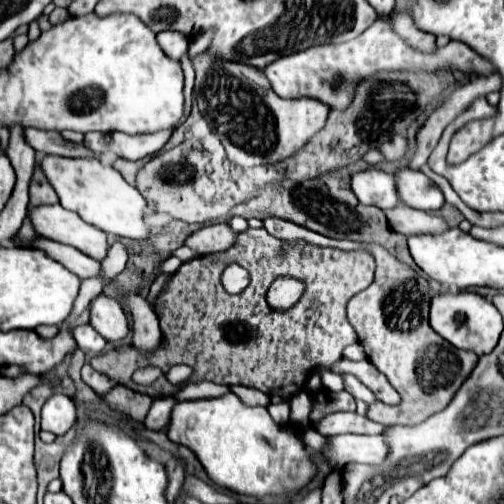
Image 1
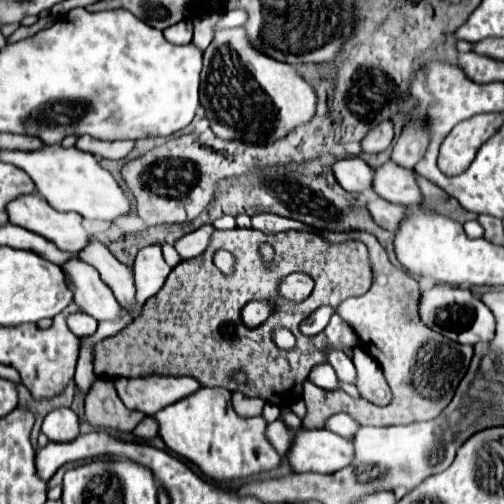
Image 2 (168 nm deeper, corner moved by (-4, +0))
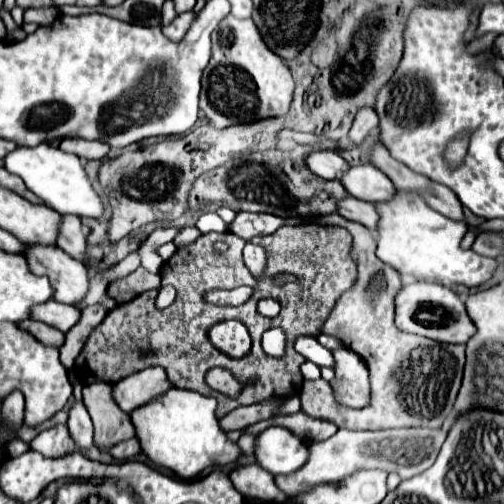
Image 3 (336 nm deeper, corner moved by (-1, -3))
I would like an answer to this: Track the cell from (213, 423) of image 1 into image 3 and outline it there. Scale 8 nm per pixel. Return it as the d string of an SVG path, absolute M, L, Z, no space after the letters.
M176 389L164 393L150 405L134 409L132 421L136 427L136 437L140 439L142 451L160 467L174 471L182 479L200 477L202 471L210 471L222 465L238 463L242 457L236 441L230 441L226 431L220 427L216 417L218 401L214 397L204 397L196 391Z

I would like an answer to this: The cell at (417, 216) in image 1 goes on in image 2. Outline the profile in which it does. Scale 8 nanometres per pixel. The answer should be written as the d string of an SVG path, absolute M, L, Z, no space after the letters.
M373 198L367 202L367 210L371 214L371 218L375 220L377 226L395 232L399 222L405 218L405 208L399 204L391 204L383 198Z

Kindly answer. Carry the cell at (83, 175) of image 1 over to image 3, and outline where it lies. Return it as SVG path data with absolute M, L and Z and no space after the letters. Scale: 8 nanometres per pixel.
M40 143L36 147L18 147L14 153L8 153L4 163L4 167L10 173L22 177L26 181L26 187L34 195L38 195L50 209L62 215L78 215L92 219L100 219L104 215L104 201L94 191L84 169L84 161L80 157L64 153L62 149L52 147L48 143Z

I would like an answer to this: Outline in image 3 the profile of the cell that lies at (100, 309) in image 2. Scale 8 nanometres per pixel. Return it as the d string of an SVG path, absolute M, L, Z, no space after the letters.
M30 245L24 257L32 273L46 275L50 285L54 287L54 299L66 305L80 305L90 289L90 273L86 265L68 257L58 247L44 247L44 245Z

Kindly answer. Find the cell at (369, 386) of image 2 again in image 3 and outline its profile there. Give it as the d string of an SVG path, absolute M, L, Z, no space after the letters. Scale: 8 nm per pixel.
M342 347L332 351L336 359L336 379L332 381L332 389L336 401L348 407L364 407L370 401L370 377L368 367L360 361L360 355Z

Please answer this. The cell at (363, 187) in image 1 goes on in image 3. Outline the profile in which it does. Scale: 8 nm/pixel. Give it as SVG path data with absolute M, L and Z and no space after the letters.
M314 151L308 159L306 159L308 167L312 173L316 173L322 179L340 179L340 173L344 173L350 165L334 151Z

